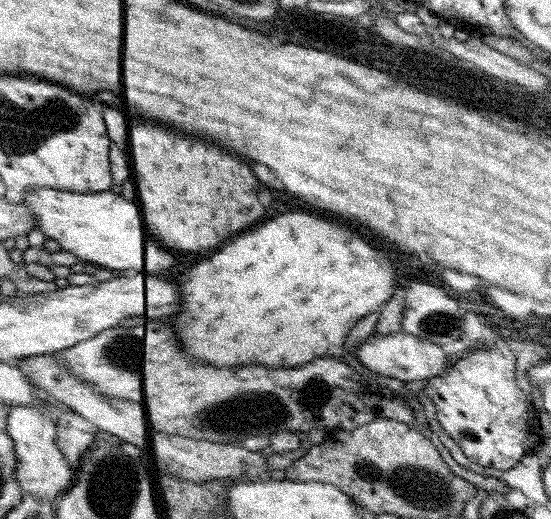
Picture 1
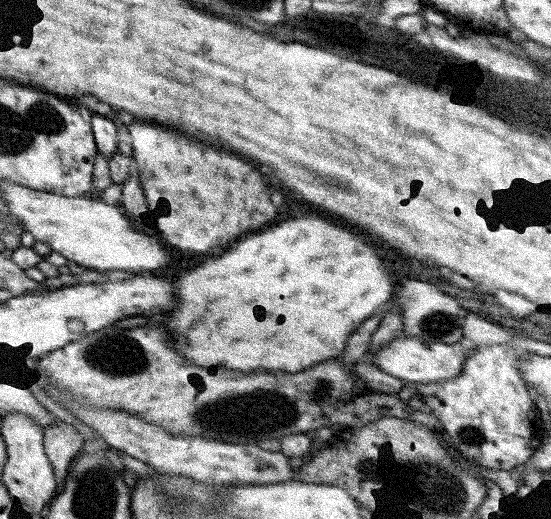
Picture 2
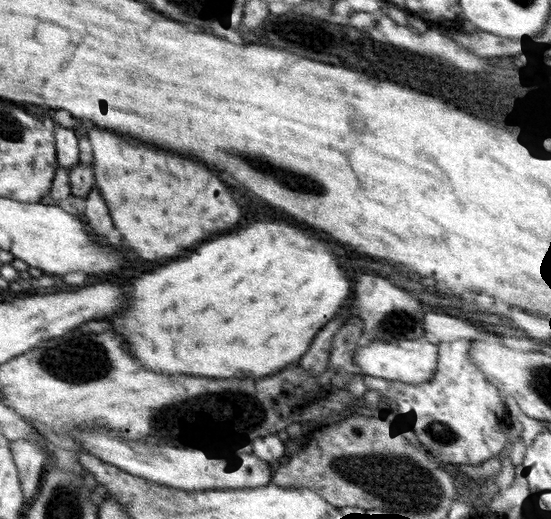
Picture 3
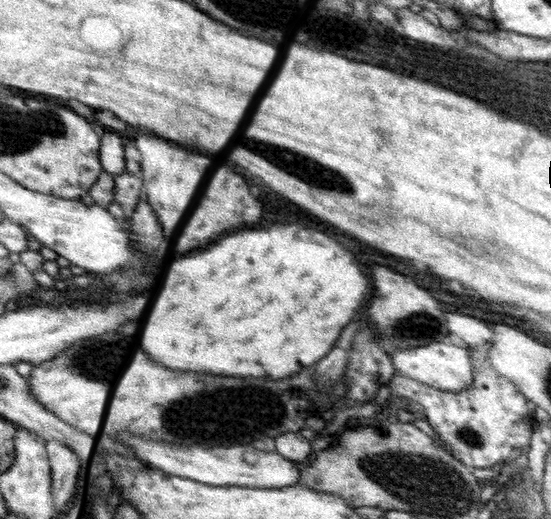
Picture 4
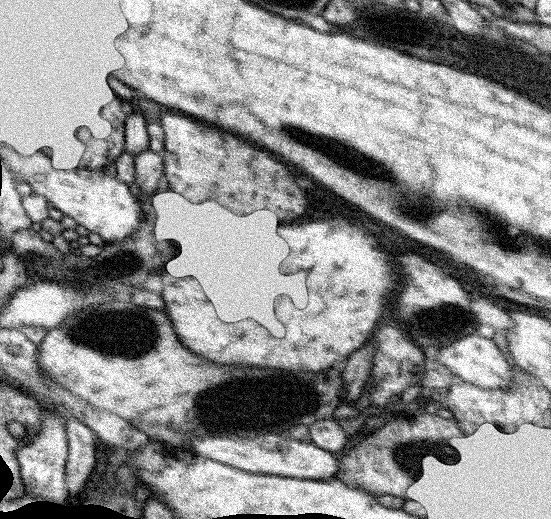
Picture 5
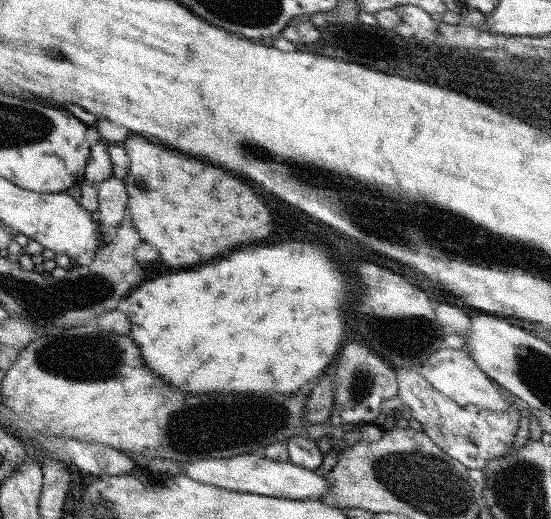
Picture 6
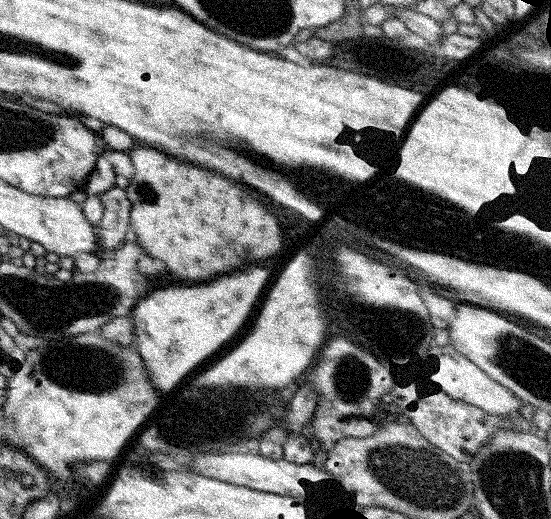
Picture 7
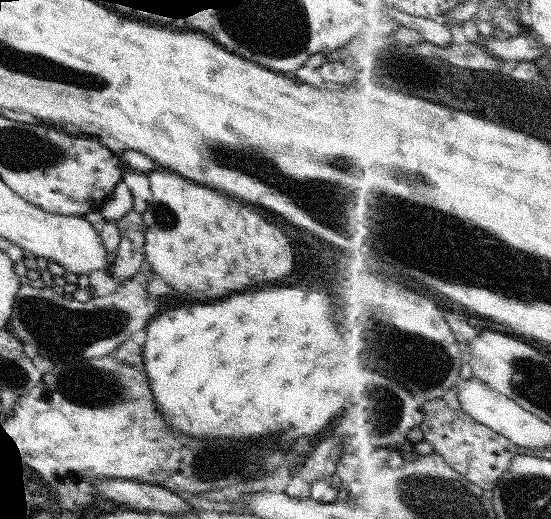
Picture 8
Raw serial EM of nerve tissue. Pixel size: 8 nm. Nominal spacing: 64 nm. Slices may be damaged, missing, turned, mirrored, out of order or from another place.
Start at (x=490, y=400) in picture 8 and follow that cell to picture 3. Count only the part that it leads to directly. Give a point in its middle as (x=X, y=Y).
(x=411, y=362)

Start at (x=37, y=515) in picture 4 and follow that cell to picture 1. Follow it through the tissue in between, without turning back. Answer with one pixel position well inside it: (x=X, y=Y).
(x=43, y=472)

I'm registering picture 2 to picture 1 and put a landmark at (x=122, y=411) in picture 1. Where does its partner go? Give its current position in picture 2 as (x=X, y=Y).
(x=109, y=412)

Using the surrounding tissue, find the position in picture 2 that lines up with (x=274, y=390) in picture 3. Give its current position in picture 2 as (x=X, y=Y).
(x=306, y=390)

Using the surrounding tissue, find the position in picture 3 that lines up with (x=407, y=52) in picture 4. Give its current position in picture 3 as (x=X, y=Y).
(x=379, y=54)

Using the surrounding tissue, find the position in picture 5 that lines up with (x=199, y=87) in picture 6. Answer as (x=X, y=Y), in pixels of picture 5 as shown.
(x=237, y=68)

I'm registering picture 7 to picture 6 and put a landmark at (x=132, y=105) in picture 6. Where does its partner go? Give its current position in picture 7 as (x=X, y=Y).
(x=139, y=112)

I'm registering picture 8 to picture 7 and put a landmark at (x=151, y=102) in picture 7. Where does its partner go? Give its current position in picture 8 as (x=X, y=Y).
(x=171, y=123)

